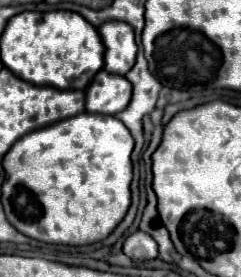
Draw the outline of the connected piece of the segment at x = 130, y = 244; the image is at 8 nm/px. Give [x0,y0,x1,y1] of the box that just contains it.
[124,231,158,261]

